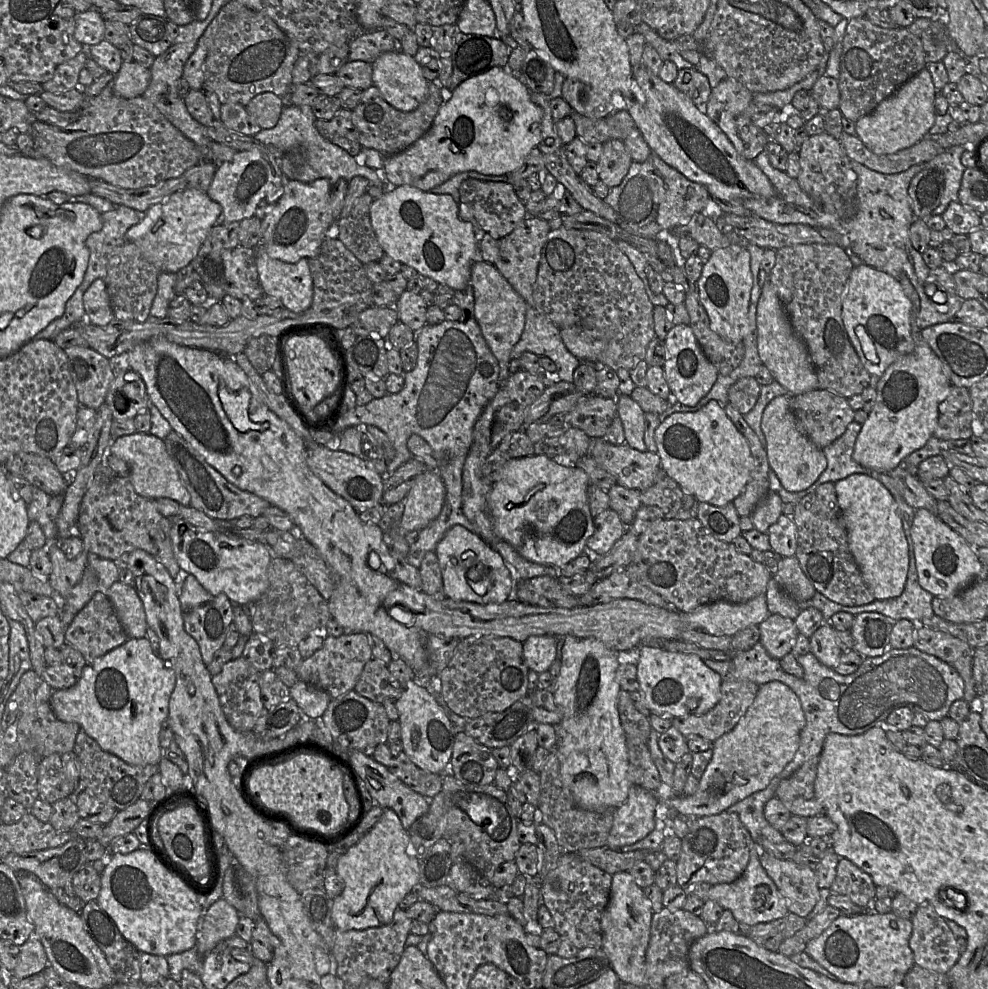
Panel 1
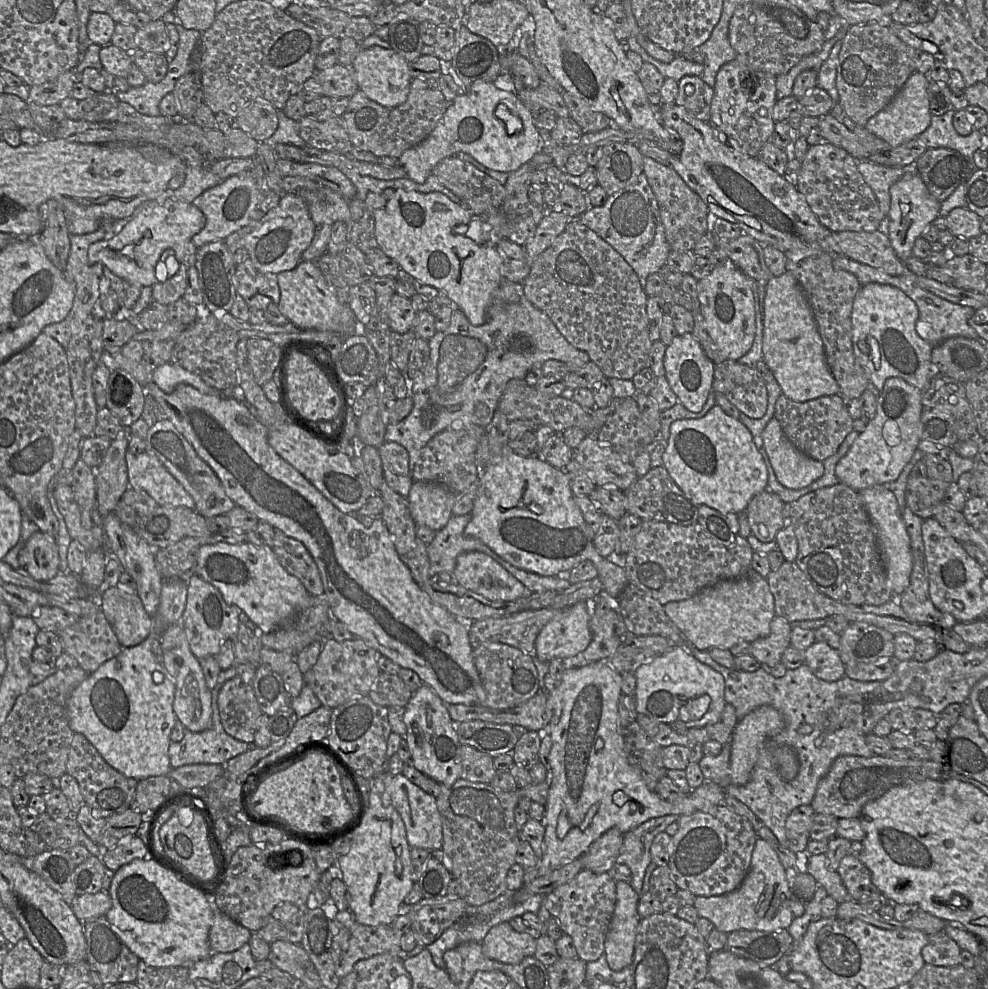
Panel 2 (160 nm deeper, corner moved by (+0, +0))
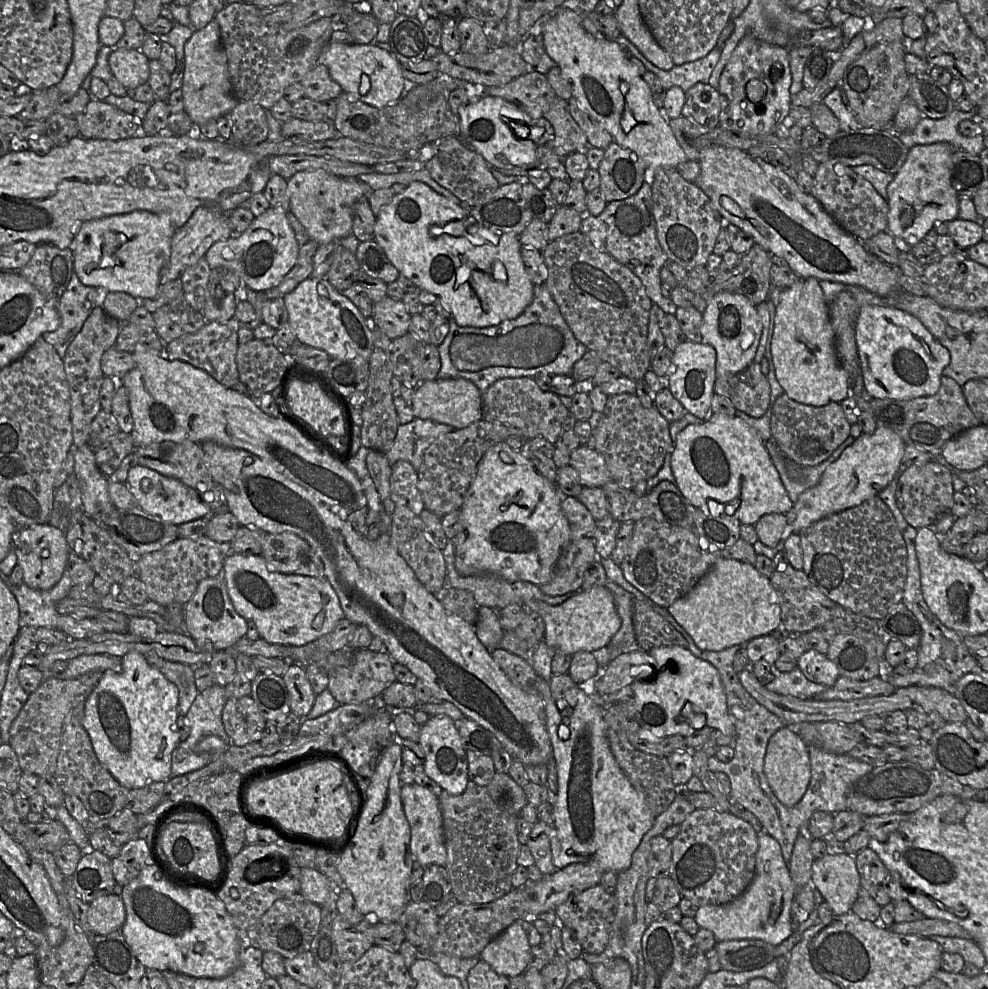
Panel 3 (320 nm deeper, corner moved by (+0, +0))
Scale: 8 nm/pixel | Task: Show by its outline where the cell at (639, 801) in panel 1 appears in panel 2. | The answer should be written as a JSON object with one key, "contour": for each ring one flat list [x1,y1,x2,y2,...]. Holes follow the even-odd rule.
{"contour":[[617,828,606,831,581,856,583,868,595,873,609,872,617,863,623,839,624,834]]}

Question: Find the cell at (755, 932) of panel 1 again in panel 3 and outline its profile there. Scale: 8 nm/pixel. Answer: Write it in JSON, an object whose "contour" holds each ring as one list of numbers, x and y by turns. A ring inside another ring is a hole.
{"contour":[[741,939,717,942,716,951,721,968,732,972,745,972,771,963,776,947,762,940]]}

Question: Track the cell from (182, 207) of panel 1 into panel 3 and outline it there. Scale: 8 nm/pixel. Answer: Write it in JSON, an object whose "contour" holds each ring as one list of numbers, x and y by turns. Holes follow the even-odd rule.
{"contour":[[135,210,87,221,80,226,69,247,73,252,74,272,86,286,104,287,107,291,127,292,137,299,153,298,160,286,161,271,169,261,171,241,176,231,168,212,153,213,147,210]]}

